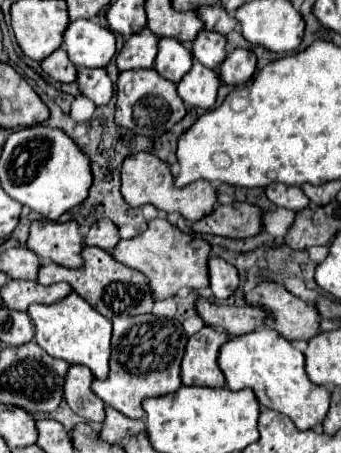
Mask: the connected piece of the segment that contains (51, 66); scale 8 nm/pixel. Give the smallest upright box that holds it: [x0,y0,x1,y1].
[42,48,76,82]

